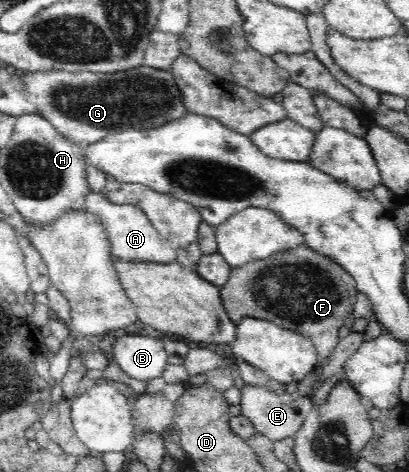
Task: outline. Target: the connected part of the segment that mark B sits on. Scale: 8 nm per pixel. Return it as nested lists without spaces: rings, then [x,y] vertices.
[[[126,334],[112,345],[113,359],[129,378],[149,381],[163,377],[169,355],[163,340],[140,334]]]

